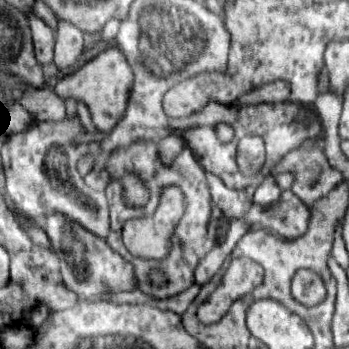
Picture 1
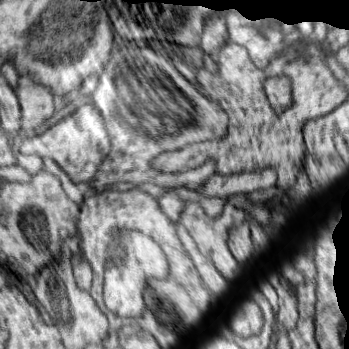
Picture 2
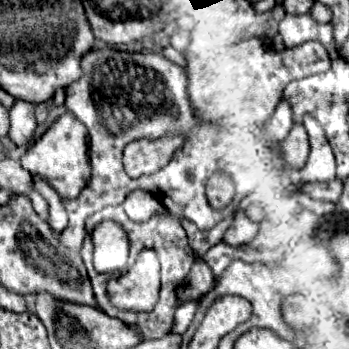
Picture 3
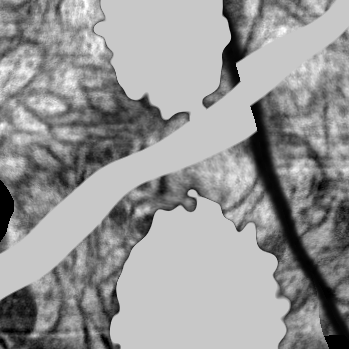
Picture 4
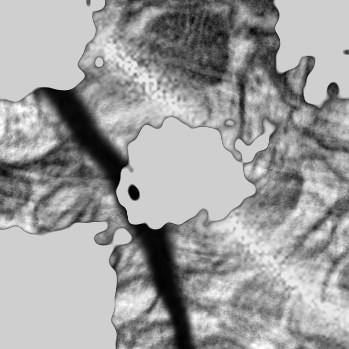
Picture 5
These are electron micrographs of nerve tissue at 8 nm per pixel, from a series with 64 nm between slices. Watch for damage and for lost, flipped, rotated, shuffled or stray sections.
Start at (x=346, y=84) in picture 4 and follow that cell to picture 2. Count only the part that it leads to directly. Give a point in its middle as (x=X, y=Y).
(x=31, y=164)

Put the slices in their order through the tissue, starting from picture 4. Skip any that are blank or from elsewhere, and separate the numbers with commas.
4, 2, 1, 3, 5

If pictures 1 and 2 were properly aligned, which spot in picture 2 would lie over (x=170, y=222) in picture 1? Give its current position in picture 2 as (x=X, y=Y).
(x=150, y=286)

